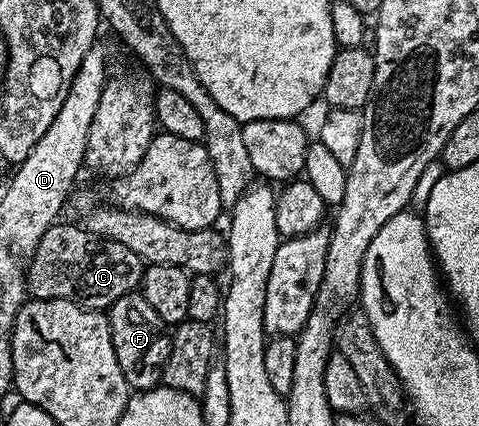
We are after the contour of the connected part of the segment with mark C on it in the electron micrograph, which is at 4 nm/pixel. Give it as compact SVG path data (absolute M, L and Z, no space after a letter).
M55 223L44 231L44 235L38 243L28 261L26 274L26 292L31 298L43 301L44 299L70 299L78 305L85 305L88 309L99 311L109 310L120 295L128 295L135 292L142 283L142 270L144 262L136 255L136 251L128 251L124 243L107 241L104 237L97 237L89 229L78 225L62 225Z

